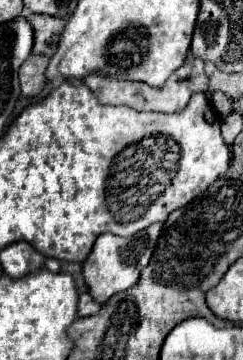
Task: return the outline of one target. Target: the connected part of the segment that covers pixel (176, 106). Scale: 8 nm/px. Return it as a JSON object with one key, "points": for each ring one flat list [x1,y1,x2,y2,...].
{"points":[[190,58,184,66,180,66,166,82,162,88,152,88,144,82,128,82,128,80,114,80,106,78,102,74,88,74,84,78,84,84,90,86,90,90,96,94,96,98,102,104,110,106,130,106,134,110,146,110,146,112,180,112,188,104,190,96,196,92,206,92,208,86,208,76,204,72,204,60,200,58]]}

